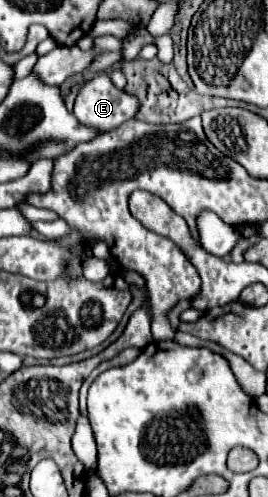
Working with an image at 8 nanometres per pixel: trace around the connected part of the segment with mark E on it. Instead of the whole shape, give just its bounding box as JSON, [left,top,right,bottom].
[75,75,139,133]

